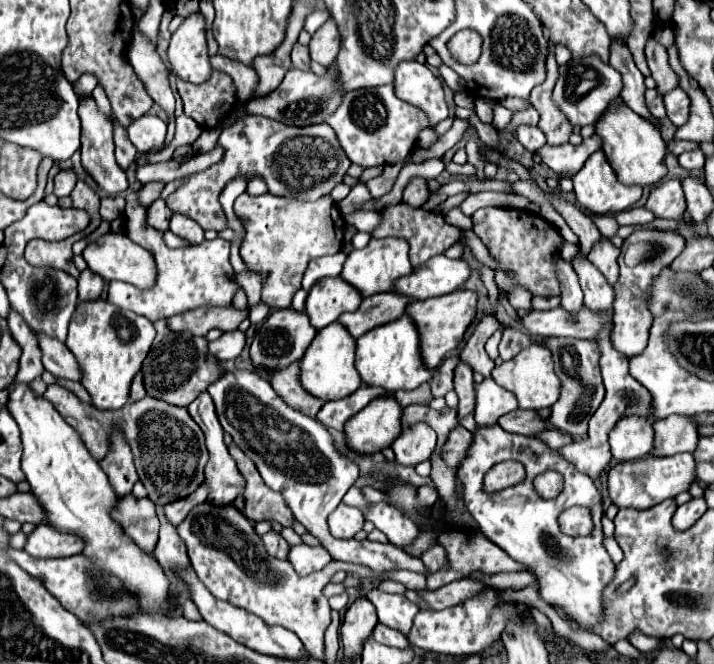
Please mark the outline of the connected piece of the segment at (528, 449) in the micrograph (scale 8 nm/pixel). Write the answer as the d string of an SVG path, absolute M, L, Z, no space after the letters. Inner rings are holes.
M478 425L468 449L468 457L460 461L456 469L456 483L462 489L462 501L476 521L478 529L500 549L504 549L512 559L528 565L530 571L536 573L540 595L546 599L546 603L562 609L570 625L576 629L586 629L602 621L602 589L612 579L614 563L602 545L602 497L590 477L584 477L584 473L576 473L576 469L572 469L572 465L568 465L568 461L564 461L560 453L550 449L538 437L512 435L500 429L500 425ZM506 459L520 461L526 469L526 477L518 485L506 487L496 493L486 493L482 487L484 473ZM546 469L556 469L564 475L564 491L556 499L542 499L532 487L532 479ZM572 505L590 509L594 521L594 529L590 535L568 537L560 531L556 521L558 513Z

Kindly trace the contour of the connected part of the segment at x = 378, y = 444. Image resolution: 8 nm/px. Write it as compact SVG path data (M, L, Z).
M394 397L376 399L372 405L350 417L344 425L348 449L370 455L392 445L400 435L402 409Z

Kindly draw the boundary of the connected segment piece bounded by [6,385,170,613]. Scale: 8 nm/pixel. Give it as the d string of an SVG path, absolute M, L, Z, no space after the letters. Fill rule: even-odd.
M14 385L10 389L6 409L22 433L22 471L32 485L32 493L40 499L44 511L48 513L50 525L64 533L82 537L86 541L84 555L96 561L104 571L120 577L124 587L138 595L144 613L160 613L162 603L168 599L170 583L162 567L140 551L140 547L110 517L110 511L116 505L116 493L112 491L98 461L80 441L76 429L64 421L50 401L36 395L30 385Z

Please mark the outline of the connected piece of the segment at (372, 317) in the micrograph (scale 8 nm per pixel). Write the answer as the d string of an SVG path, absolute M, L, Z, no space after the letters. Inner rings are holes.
M394 291L378 293L372 297L366 297L356 311L344 313L338 319L338 323L344 325L354 339L358 339L366 331L386 325L388 321L396 321L396 317L402 317L408 301L410 297L400 297L400 293L394 293Z

